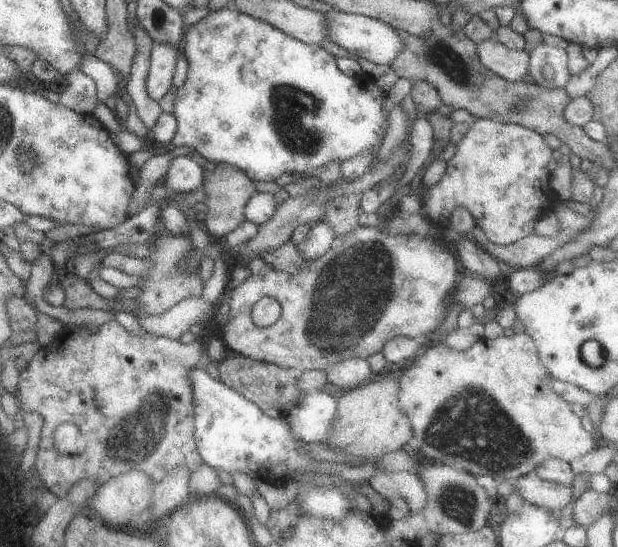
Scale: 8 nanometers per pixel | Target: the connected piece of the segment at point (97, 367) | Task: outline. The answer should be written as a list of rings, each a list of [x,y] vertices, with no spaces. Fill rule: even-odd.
[[[114,318],[104,325],[93,325],[92,328],[89,325],[72,327],[68,332],[61,335],[55,345],[47,348],[38,347],[34,352],[31,359],[28,360],[28,367],[24,371],[20,372],[17,383],[17,394],[20,397],[19,407],[24,411],[36,411],[38,415],[42,415],[42,429],[40,431],[40,441],[38,443],[38,451],[36,454],[35,464],[38,471],[37,476],[44,483],[47,491],[51,493],[52,499],[65,498],[72,486],[78,483],[80,480],[97,480],[100,483],[110,481],[111,477],[118,477],[118,474],[130,470],[140,470],[152,477],[155,485],[168,476],[168,473],[178,467],[178,465],[184,465],[187,473],[192,474],[203,463],[200,455],[197,453],[194,438],[194,393],[192,393],[192,383],[190,383],[190,371],[192,369],[198,369],[201,365],[204,351],[207,348],[204,347],[201,338],[197,338],[192,343],[181,343],[179,340],[172,340],[163,336],[151,336],[150,334],[144,334],[143,336],[137,336],[132,332],[127,331],[124,326],[121,326]],[[62,424],[74,424],[80,429],[82,437],[85,439],[85,445],[82,448],[82,453],[76,453],[76,455],[64,456],[62,452],[58,451],[55,446],[53,435],[56,431],[56,427]]]

